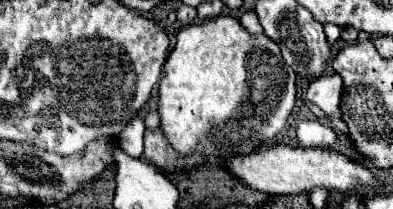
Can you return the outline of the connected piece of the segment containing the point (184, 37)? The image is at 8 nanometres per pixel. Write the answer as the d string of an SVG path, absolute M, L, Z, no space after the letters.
M218 16L214 20L204 20L202 24L192 24L192 26L184 26L178 36L176 36L176 46L174 50L170 52L166 64L164 64L164 78L160 80L160 100L158 100L158 112L160 112L160 118L162 118L162 132L164 136L170 140L170 144L182 154L190 154L190 152L202 152L204 156L210 156L214 160L226 160L234 154L250 154L252 150L260 148L262 144L270 142L286 124L294 104L296 104L296 74L294 70L284 62L282 54L280 54L280 48L276 46L276 42L272 42L268 36L264 34L248 34L240 22L232 16Z

